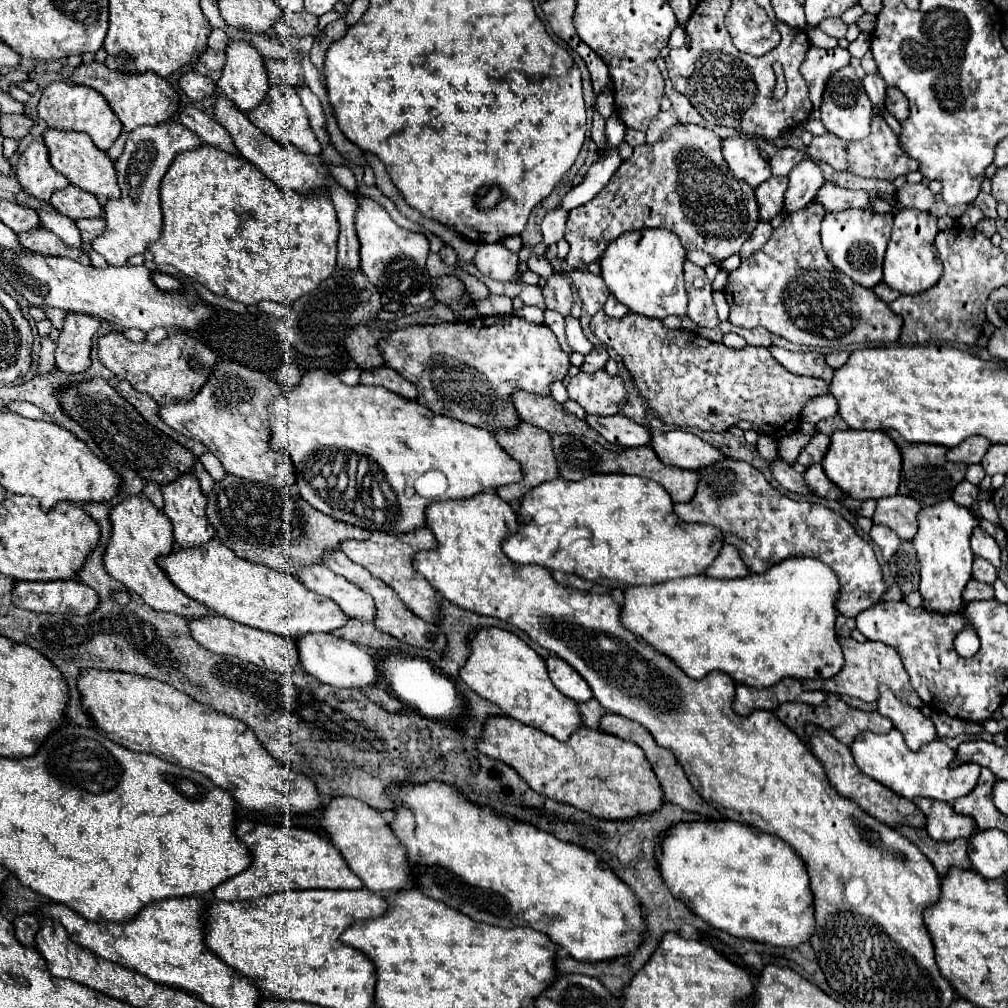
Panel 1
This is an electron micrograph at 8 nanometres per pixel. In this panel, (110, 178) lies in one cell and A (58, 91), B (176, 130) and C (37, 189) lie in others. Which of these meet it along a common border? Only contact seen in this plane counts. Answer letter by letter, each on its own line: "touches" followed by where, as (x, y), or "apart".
A: touches (79, 131)
B: touches (117, 183)
C: touches (52, 165)

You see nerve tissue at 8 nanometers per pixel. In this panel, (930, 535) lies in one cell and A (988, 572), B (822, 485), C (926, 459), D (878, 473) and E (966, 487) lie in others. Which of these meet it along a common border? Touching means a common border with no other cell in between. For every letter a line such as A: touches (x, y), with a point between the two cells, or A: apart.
A: touches (971, 567)
B: apart
C: touches (936, 503)
D: apart
E: touches (959, 504)

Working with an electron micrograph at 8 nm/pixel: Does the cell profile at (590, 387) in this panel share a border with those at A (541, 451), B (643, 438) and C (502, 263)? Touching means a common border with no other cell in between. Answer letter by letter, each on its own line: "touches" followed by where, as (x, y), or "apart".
A: apart
B: touches (603, 415)
C: apart

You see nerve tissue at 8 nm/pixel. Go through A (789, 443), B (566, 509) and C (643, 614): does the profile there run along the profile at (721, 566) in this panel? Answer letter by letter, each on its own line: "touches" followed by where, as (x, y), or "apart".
A: apart
B: touches (715, 559)
C: touches (727, 578)

